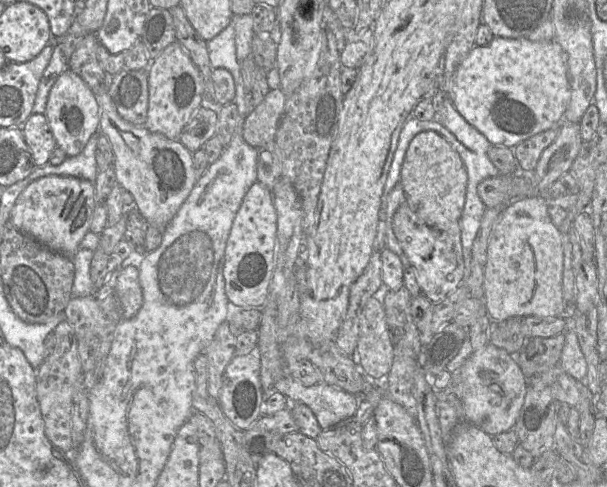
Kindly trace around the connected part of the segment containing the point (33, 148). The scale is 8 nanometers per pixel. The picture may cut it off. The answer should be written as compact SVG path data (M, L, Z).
M32 113L21 129L36 167L48 164L57 145L45 114Z

